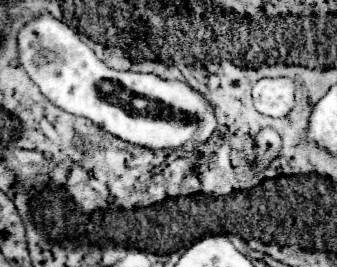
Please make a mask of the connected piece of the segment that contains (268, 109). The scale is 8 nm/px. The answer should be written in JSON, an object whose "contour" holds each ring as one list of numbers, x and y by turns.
{"contour":[[288,77,260,78,252,90,254,106,267,116,284,117,295,105,295,100,291,100,295,90,294,82]]}

